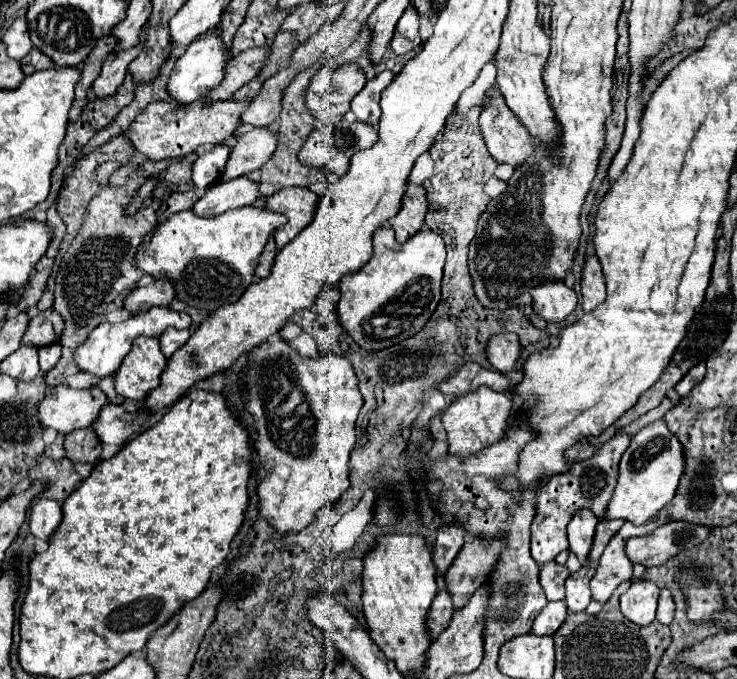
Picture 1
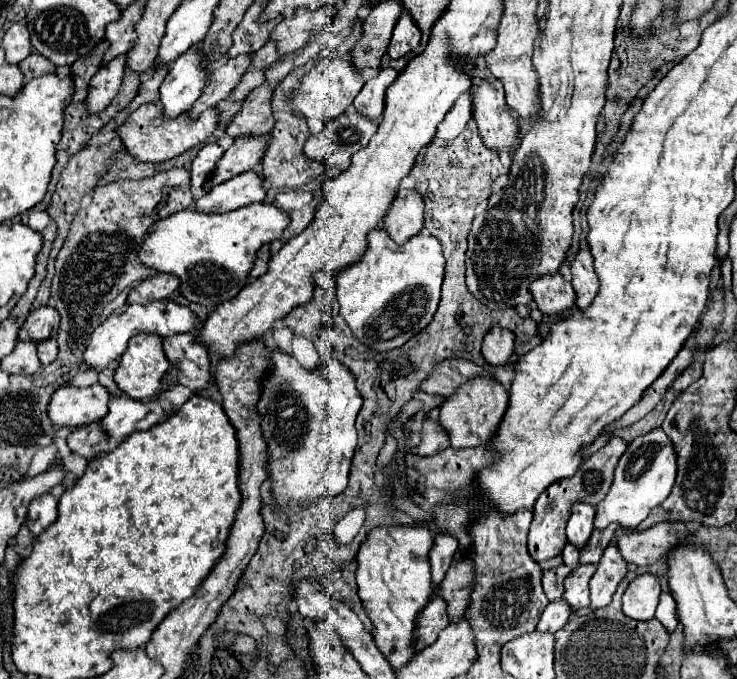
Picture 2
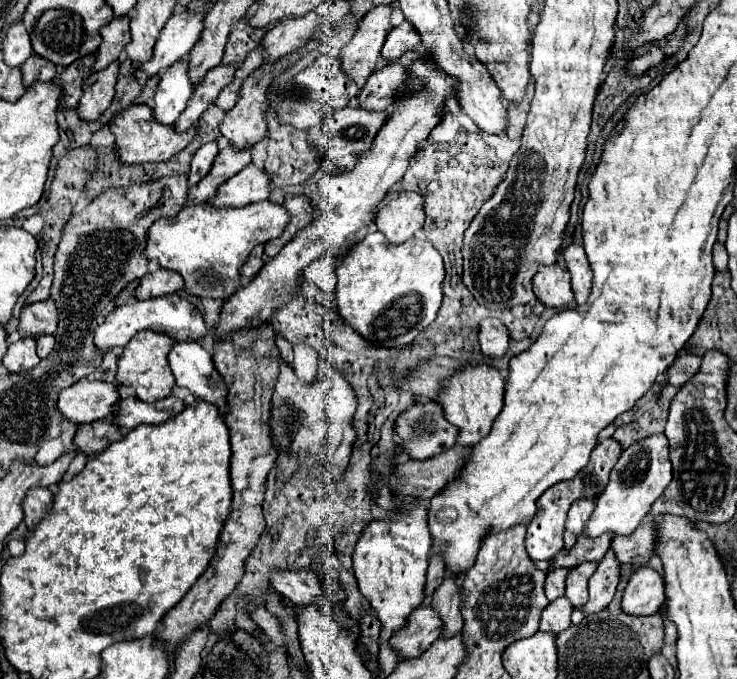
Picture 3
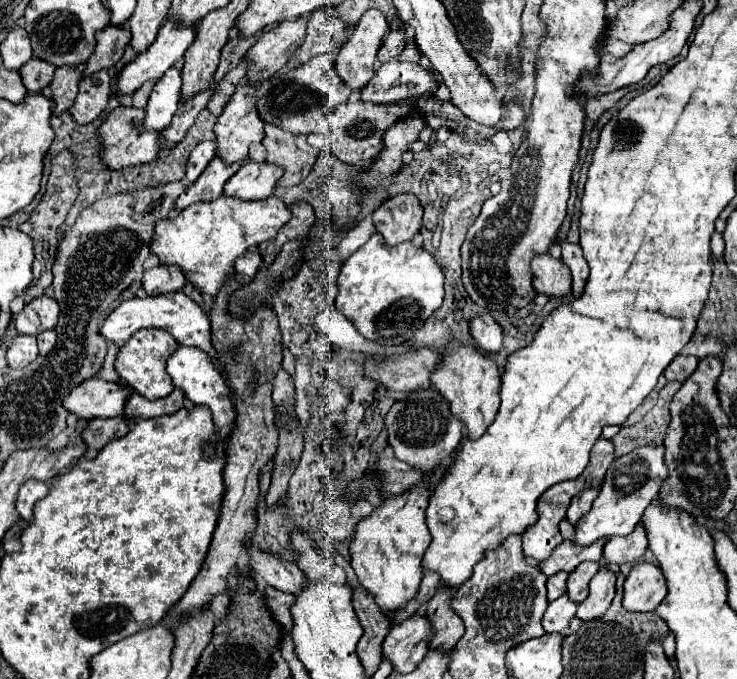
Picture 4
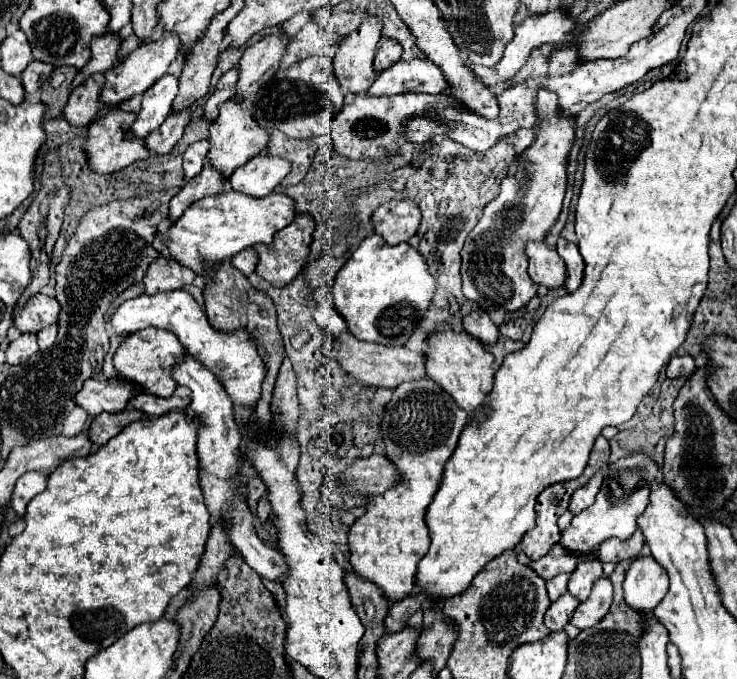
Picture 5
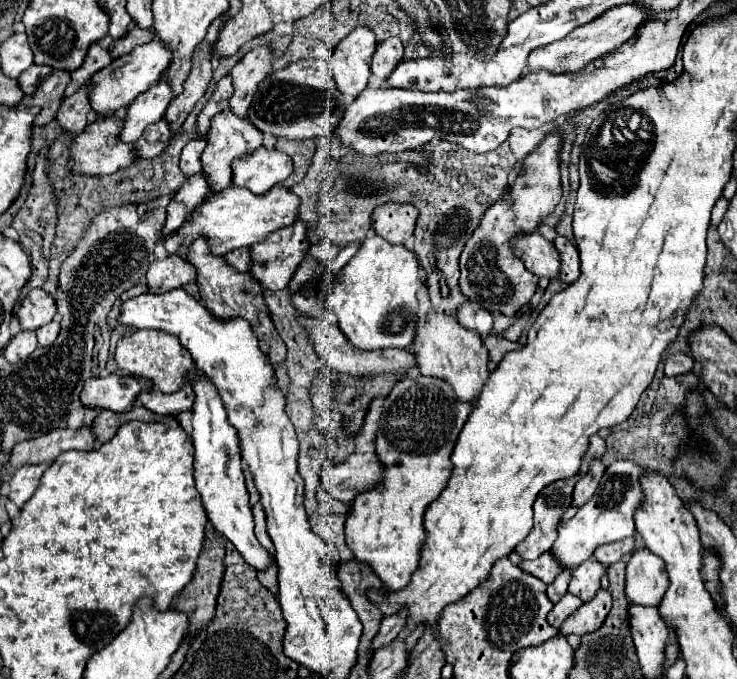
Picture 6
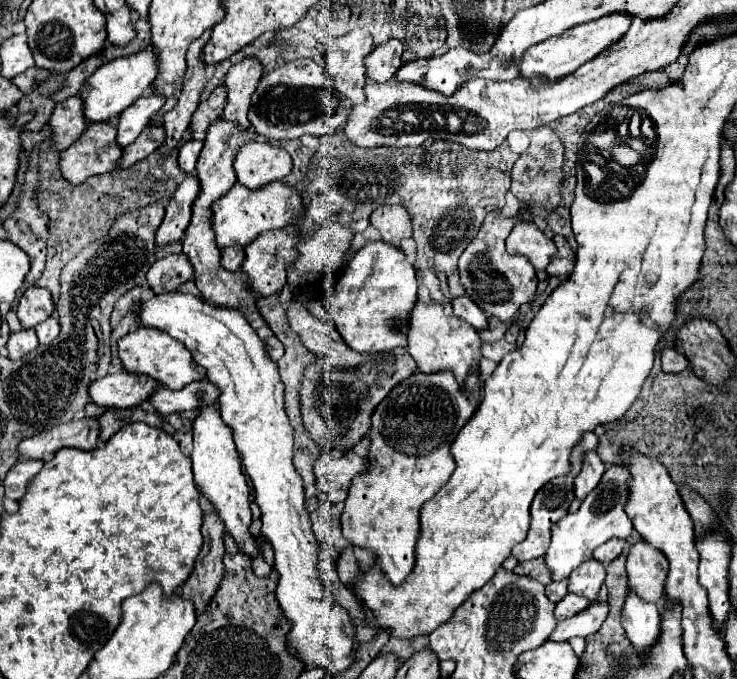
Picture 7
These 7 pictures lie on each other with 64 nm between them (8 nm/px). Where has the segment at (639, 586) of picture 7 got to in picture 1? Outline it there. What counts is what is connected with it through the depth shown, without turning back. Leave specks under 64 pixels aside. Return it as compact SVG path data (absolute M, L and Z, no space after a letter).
M650 580L632 582L632 586L620 596L622 614L640 626L650 624L656 614L658 594L660 594L660 588Z

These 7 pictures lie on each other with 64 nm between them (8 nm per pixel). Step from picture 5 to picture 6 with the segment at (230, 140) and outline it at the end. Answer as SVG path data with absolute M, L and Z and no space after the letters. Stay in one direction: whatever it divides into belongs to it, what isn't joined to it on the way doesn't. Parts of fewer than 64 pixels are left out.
M220 112L216 118L212 118L210 132L208 132L208 144L202 152L202 172L208 178L210 194L216 194L232 184L232 160L238 156L244 156L246 152L256 150L262 146L262 132L250 124L246 118L238 118L232 112Z

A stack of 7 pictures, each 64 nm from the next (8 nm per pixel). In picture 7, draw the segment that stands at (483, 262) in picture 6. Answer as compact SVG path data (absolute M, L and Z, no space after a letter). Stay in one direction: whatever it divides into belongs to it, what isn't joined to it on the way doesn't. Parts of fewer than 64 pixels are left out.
M522 208L514 218L502 218L502 212L494 212L484 220L484 228L480 228L480 236L468 244L466 252L460 256L460 282L466 294L482 308L488 316L496 316L500 322L510 322L510 318L518 312L524 302L532 302L538 286L536 272L532 264L524 256L510 255L506 252L504 240L512 230L516 220L522 220L526 210Z

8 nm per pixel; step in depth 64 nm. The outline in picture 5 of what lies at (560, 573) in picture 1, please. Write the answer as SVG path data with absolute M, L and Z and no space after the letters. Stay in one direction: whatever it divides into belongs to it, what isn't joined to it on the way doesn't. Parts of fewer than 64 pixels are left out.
M558 574L556 578L552 578L552 580L546 582L546 588L548 588L548 596L550 596L550 600L558 600L558 598L566 592L568 578L570 578L570 574Z

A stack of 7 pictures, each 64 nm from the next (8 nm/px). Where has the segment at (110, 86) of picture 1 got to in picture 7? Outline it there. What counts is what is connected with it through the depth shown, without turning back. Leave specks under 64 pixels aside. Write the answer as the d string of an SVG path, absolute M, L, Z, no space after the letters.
M72 96L60 104L54 106L54 112L48 120L50 132L52 132L52 148L56 152L66 150L86 128L86 120L82 114L82 100L78 96Z

